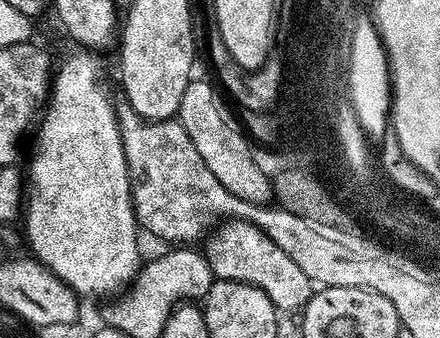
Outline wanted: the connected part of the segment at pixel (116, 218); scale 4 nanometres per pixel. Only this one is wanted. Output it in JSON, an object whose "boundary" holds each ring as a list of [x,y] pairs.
{"boundary":[[[76,50],[61,64],[59,61],[46,109],[38,122],[40,130],[28,172],[26,168],[30,195],[22,212],[24,232],[32,247],[31,255],[45,264],[58,279],[65,280],[81,298],[106,296],[118,288],[127,289],[142,267],[142,232],[136,222],[136,207],[132,204],[134,181],[128,175],[128,159],[122,146],[120,124],[116,121],[117,105],[112,104],[108,97],[104,68],[96,56],[99,55],[92,50]]]}

